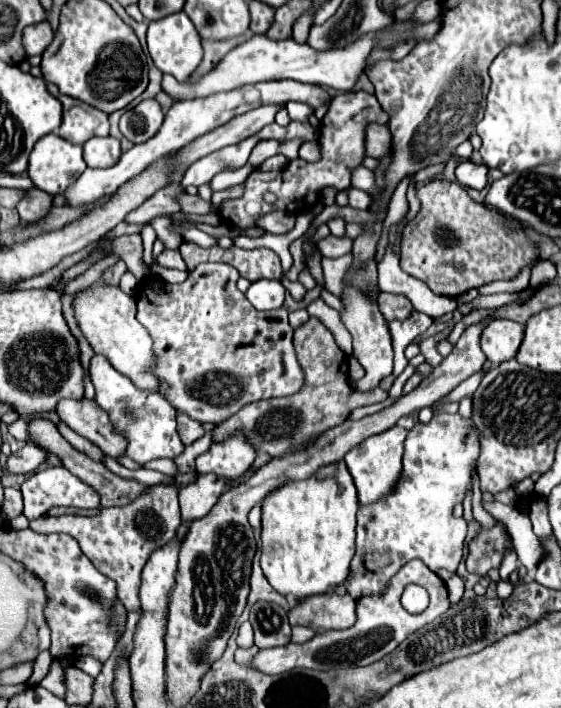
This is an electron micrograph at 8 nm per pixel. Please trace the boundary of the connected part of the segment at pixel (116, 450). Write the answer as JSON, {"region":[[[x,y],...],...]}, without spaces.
{"region":[[[62,399],[56,413],[68,427],[96,443],[106,455],[120,457],[124,453],[126,439],[114,433],[106,411],[102,411],[94,399]]]}

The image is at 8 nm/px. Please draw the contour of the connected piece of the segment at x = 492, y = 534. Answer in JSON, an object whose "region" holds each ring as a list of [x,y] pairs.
{"region":[[[498,523],[490,531],[480,531],[478,537],[468,545],[468,557],[466,557],[466,569],[470,573],[476,573],[484,577],[488,569],[498,567],[504,555],[504,549],[512,545],[510,539],[504,537],[504,525]]]}

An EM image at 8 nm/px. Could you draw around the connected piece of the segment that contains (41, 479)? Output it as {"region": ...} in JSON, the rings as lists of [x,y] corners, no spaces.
{"region":[[[48,467],[44,471],[34,473],[24,485],[24,515],[28,519],[38,519],[44,511],[50,511],[52,507],[78,507],[78,509],[94,509],[100,507],[100,495],[96,495],[94,487],[88,487],[88,483],[76,479],[66,467]]]}

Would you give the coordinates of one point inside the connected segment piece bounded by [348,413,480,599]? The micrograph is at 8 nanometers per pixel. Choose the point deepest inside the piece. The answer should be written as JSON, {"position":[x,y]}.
{"position":[416,522]}

